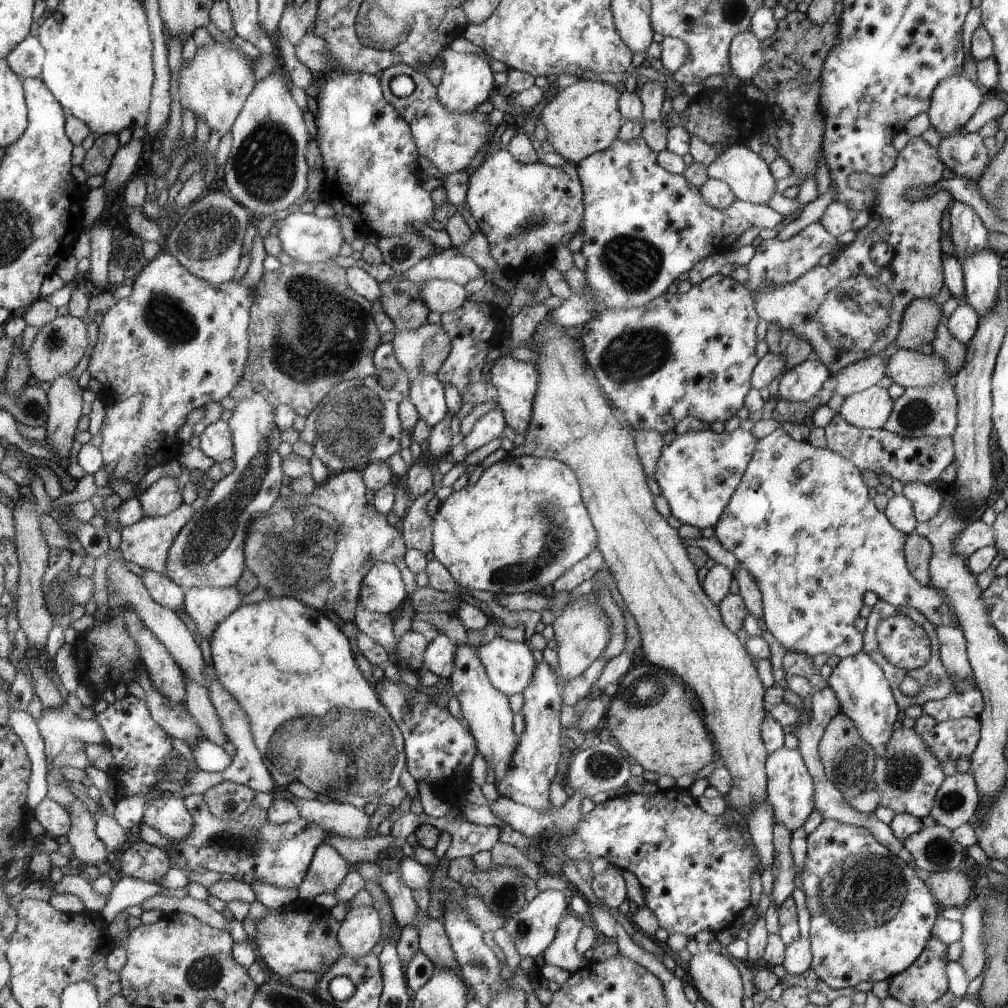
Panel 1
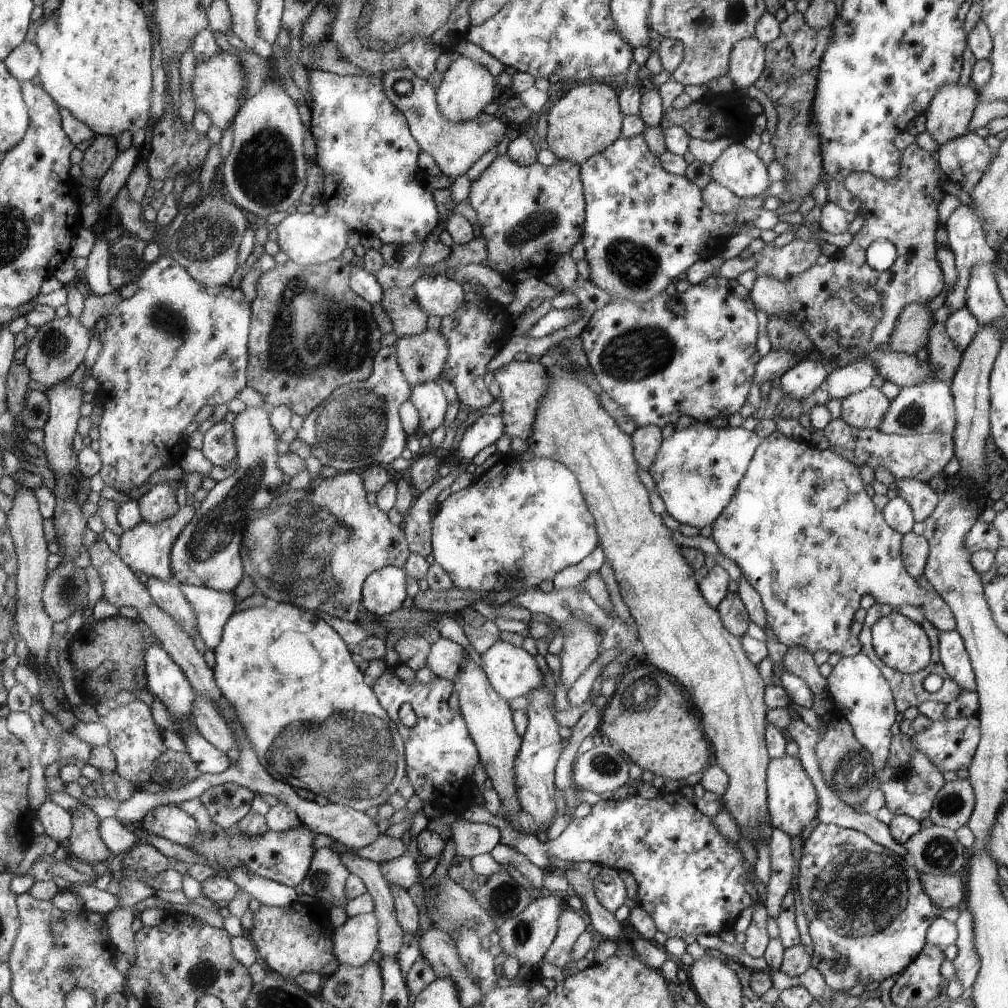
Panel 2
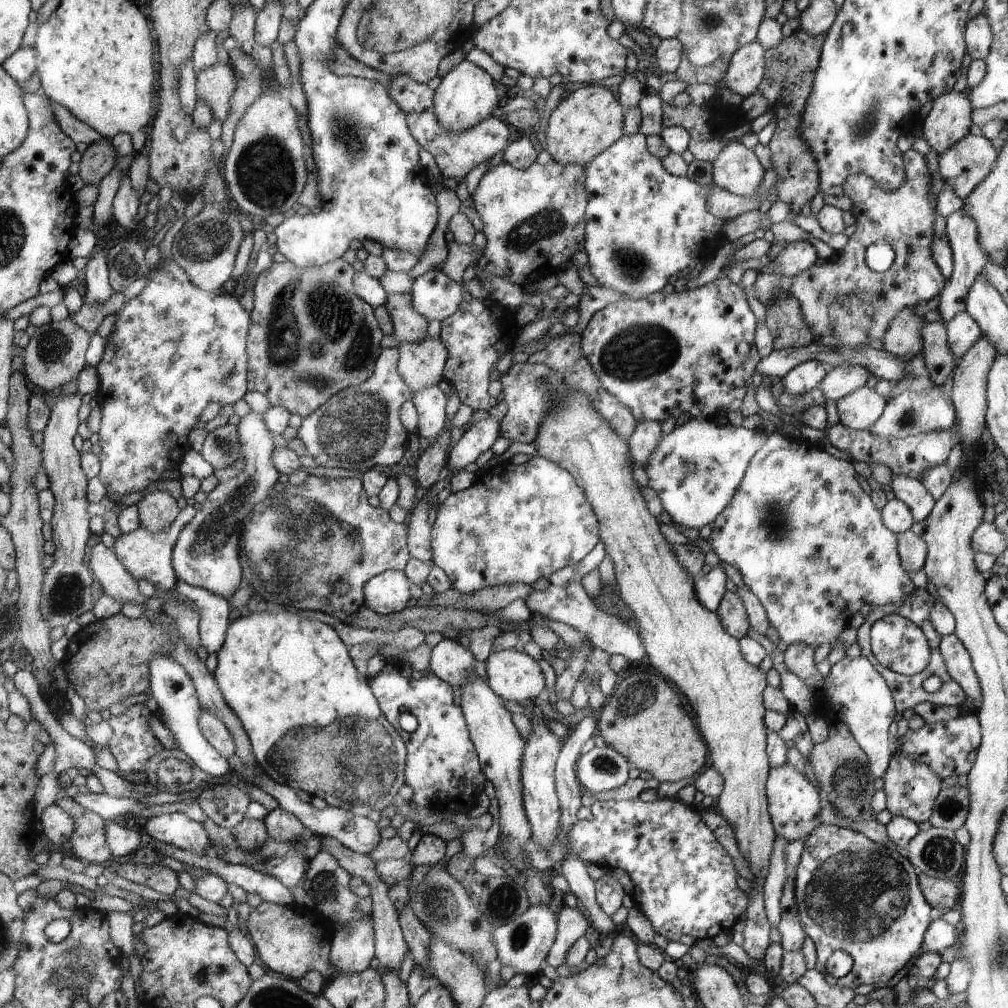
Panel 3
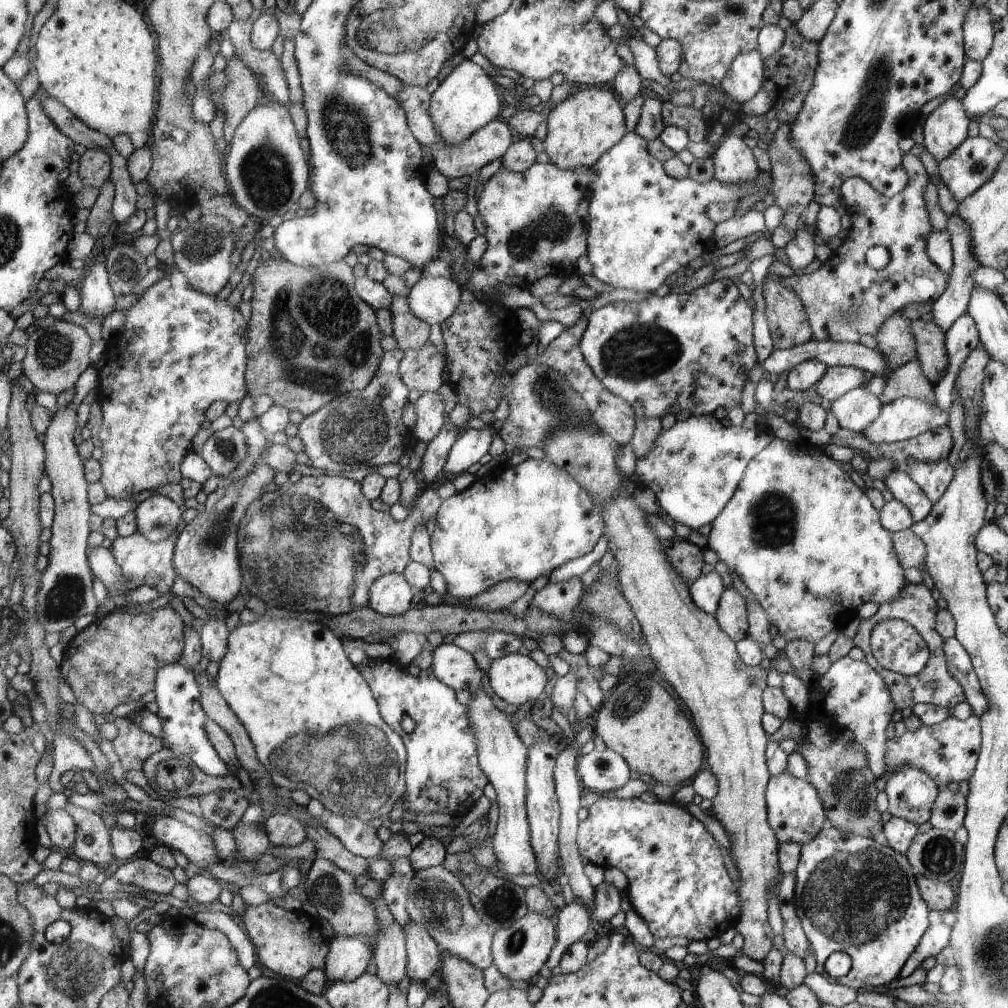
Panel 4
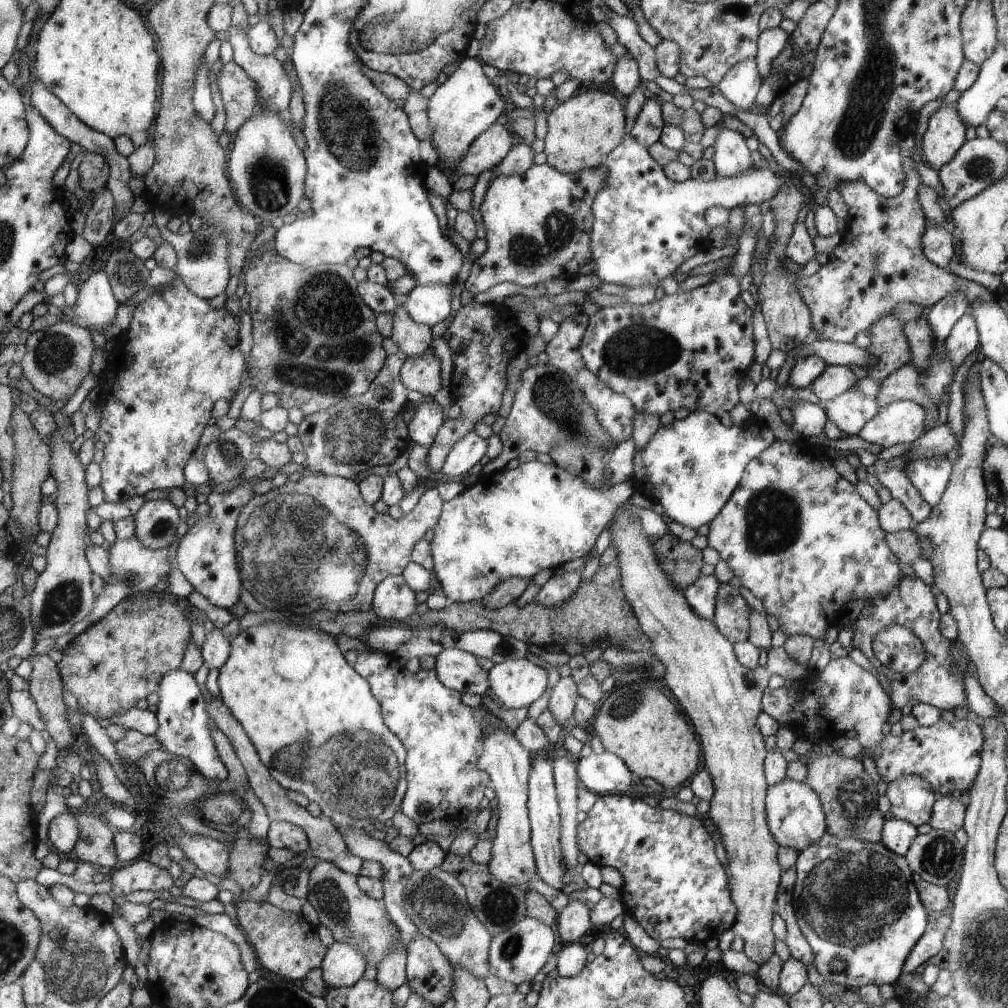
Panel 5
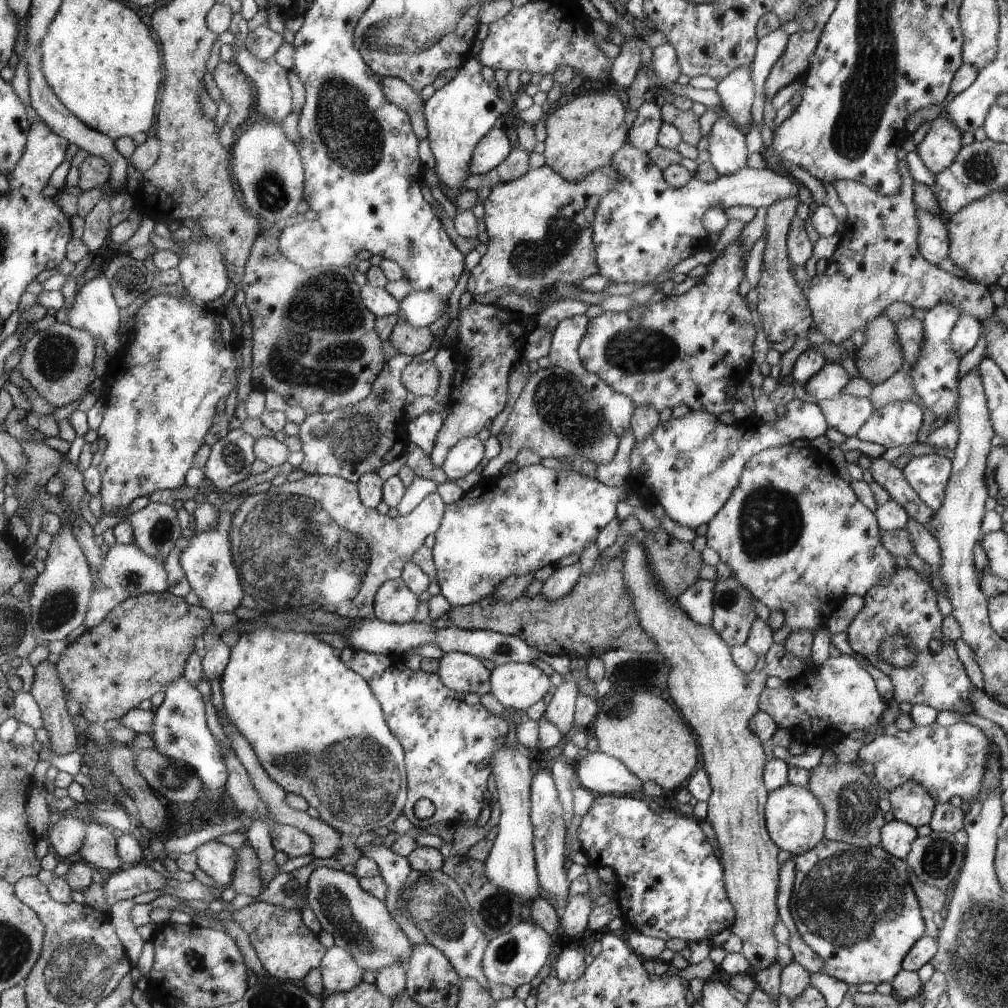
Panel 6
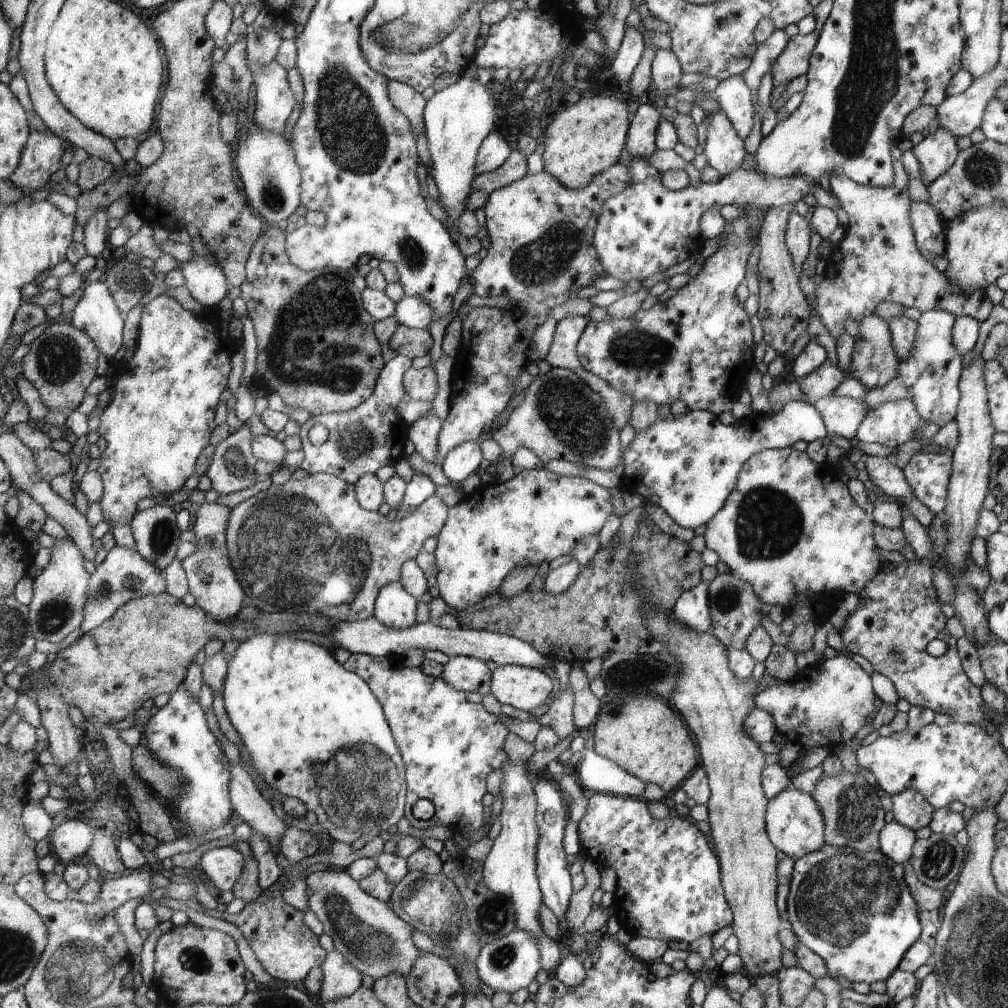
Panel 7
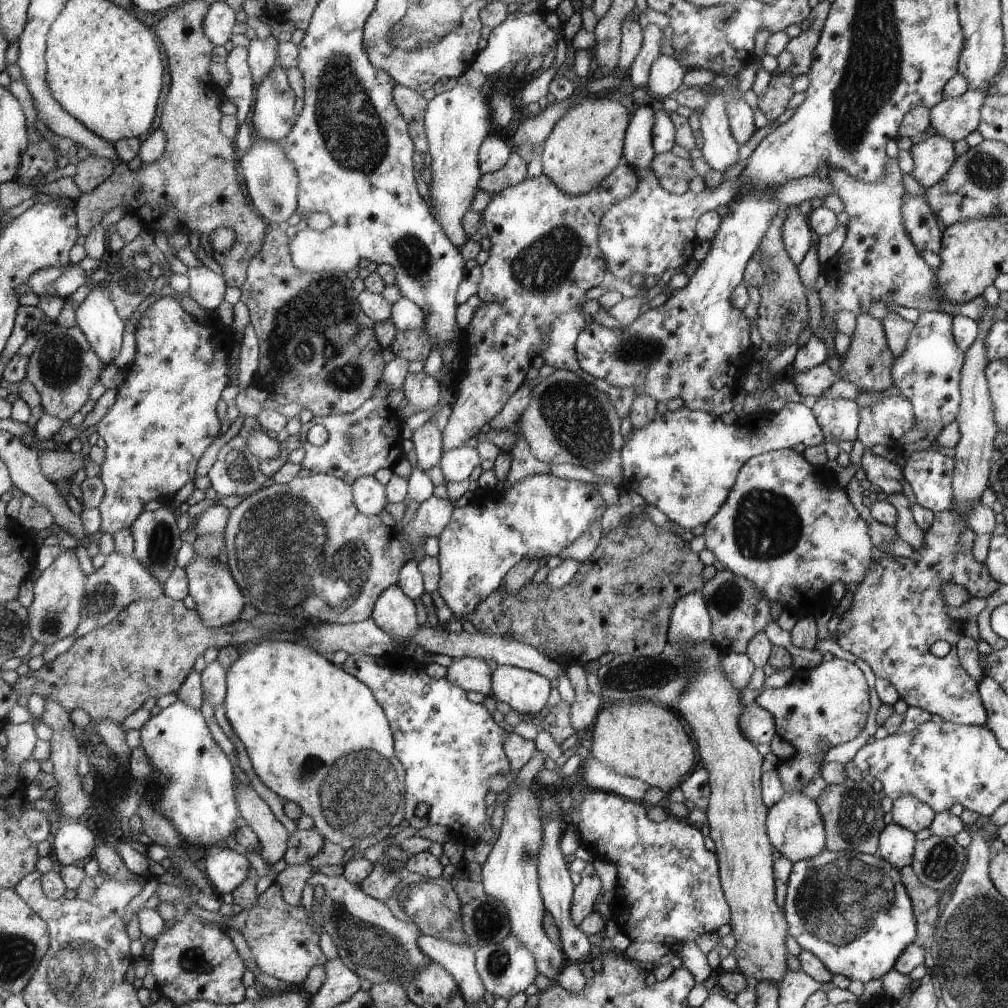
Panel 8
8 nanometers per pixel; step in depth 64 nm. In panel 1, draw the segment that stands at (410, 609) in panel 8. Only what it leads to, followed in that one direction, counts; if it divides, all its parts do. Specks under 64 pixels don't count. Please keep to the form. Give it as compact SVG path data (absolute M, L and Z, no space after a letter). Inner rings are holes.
M380 562L370 568L361 587L360 606L372 613L390 615L404 602L406 590L395 564Z

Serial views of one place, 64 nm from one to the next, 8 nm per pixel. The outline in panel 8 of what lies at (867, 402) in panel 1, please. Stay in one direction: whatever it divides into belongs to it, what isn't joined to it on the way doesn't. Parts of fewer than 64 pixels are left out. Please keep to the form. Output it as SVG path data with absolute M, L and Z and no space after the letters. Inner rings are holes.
M819 398L811 409L824 428L825 440L838 444L841 441L855 442L860 428L861 406L852 399Z

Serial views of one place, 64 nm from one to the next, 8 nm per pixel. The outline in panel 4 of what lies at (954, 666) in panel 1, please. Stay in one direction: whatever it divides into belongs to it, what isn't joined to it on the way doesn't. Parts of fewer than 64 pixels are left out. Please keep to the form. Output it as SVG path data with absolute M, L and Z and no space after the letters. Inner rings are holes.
M955 636L945 640L945 656L949 660L948 668L962 686L965 700L970 704L973 714L982 716L990 708L990 702L982 690L970 655Z

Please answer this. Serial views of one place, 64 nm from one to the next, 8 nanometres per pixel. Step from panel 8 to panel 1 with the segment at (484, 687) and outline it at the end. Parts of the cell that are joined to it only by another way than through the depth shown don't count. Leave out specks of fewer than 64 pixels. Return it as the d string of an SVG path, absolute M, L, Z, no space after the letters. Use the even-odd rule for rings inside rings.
M442 633L428 644L423 655L423 666L440 679L449 680L456 668L457 644Z

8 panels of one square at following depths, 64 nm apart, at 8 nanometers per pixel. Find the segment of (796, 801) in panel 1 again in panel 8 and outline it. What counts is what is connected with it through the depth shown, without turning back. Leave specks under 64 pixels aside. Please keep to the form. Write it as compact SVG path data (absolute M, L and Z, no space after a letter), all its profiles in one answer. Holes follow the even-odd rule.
M785 792L782 800L770 806L768 811L768 835L782 857L794 863L817 857L824 852L828 844L828 832L825 830L824 817L818 803L802 794Z

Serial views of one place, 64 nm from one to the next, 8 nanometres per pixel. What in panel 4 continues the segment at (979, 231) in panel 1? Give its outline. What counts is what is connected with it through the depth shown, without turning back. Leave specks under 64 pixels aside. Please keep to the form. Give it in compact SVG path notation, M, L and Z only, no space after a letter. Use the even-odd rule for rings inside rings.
M952 213L949 216L945 229L950 234L953 250L953 267L949 272L950 284L945 293L936 302L933 302L930 312L931 321L936 326L940 326L940 330L944 330L944 334L950 330L950 326L956 322L957 318L960 318L967 312L970 295L975 287L974 280L972 280L972 272L979 266L978 260L974 258L974 254L970 250L970 226L966 226L966 222L962 222L962 218L958 218L958 214Z

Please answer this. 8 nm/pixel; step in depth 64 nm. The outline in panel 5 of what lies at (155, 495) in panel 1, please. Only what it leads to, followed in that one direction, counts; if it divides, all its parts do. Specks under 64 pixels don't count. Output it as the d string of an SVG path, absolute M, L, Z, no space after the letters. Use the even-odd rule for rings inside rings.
M168 499L146 501L133 517L134 536L141 539L150 550L169 548L168 544L176 538L180 514Z

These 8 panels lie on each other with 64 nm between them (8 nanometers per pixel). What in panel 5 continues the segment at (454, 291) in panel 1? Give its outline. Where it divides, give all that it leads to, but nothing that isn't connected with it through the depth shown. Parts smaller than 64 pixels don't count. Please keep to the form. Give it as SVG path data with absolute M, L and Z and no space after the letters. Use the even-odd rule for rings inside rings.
M446 284L415 286L403 298L403 305L414 322L433 327L452 314L453 289L454 285Z

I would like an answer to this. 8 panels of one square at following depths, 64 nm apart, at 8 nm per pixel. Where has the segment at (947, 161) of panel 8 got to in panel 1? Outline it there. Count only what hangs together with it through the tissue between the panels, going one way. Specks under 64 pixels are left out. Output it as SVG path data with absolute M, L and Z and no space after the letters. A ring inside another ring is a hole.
M960 74L946 77L926 112L931 127L944 138L962 130L986 98L988 89Z

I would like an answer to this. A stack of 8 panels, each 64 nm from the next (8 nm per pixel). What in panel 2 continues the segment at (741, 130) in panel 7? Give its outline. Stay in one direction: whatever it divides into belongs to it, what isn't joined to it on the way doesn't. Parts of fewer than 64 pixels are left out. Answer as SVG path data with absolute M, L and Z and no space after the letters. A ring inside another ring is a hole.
M755 37L744 38L733 47L729 63L728 76L734 80L734 90L747 89L764 72L765 46Z

